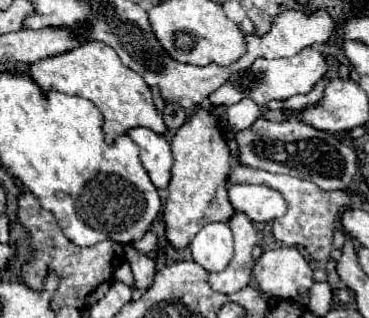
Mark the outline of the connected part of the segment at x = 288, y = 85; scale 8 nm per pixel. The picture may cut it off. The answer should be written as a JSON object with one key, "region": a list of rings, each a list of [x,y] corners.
{"region":[[[311,46],[303,48],[299,54],[291,58],[275,58],[275,60],[257,58],[249,70],[241,70],[233,74],[217,92],[209,96],[209,100],[215,106],[231,106],[243,98],[251,98],[259,106],[265,106],[269,100],[287,100],[291,96],[311,92],[315,84],[327,76],[327,72],[329,72],[329,64],[325,56]]]}

